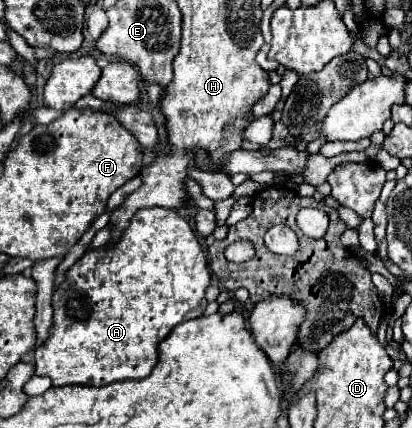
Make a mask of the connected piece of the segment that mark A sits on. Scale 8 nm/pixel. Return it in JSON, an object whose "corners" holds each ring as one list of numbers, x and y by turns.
{"corners":[[145,208,145,210,137,210,135,216,131,218,127,230,123,232,123,236,111,244,111,246,101,246,101,248,89,248,67,272,65,272,65,282,59,284,59,288,53,294,53,326,49,330,49,338,37,346,33,350,33,358,35,358,35,374,37,376,47,376,51,378,53,386,67,386,67,384,85,384,85,386,105,386,105,384,113,384,119,380,133,380,133,378,143,378,149,376,153,366,157,364,157,344,183,320,189,318,197,318,203,316,207,300,205,300,205,290,211,284,211,274,207,268,207,260,205,254,191,230,191,226,175,212,169,208]]}

